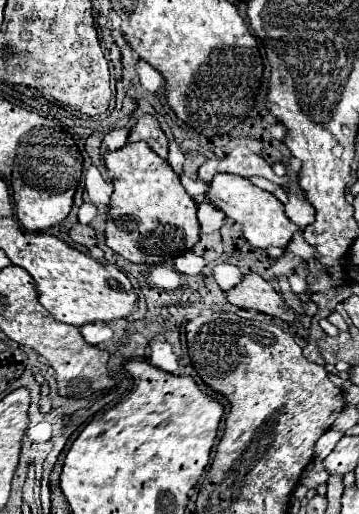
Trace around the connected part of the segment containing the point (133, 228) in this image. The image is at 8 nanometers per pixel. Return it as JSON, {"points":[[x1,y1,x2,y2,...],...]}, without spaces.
{"points":[[143,141,129,143,117,151,105,153,105,167,107,175,115,185,115,191,111,195,111,209,107,219,107,245,123,255,127,261,133,263,161,263,173,257,179,257,187,253,197,241,199,241,199,221,197,221,197,205,183,189,179,175,171,169,171,165,165,159,159,159,159,155]]}

